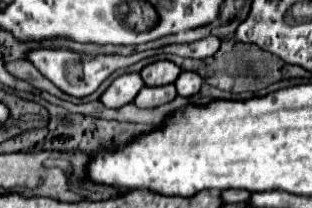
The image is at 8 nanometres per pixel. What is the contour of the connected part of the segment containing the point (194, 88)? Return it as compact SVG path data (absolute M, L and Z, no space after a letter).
M182 72L176 78L174 86L178 88L180 96L194 96L200 90L200 86L202 86L202 78L198 74L194 74L194 72Z

